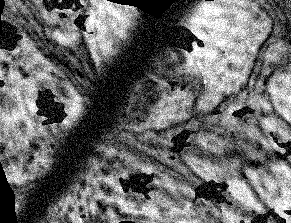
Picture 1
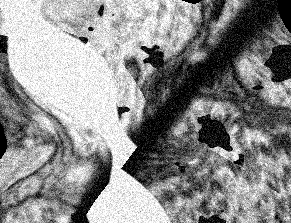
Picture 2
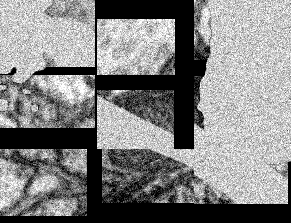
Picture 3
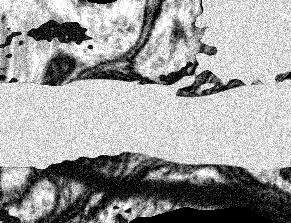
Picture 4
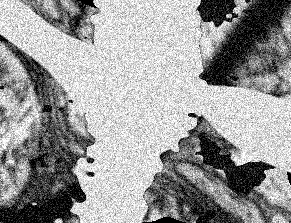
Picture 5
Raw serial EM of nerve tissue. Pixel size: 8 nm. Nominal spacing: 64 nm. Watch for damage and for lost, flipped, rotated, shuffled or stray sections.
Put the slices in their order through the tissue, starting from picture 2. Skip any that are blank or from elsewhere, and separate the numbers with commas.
2, 1, 3, 5, 4

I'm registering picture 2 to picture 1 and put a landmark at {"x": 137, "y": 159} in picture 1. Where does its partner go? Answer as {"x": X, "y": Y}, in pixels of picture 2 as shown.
{"x": 166, "y": 182}

